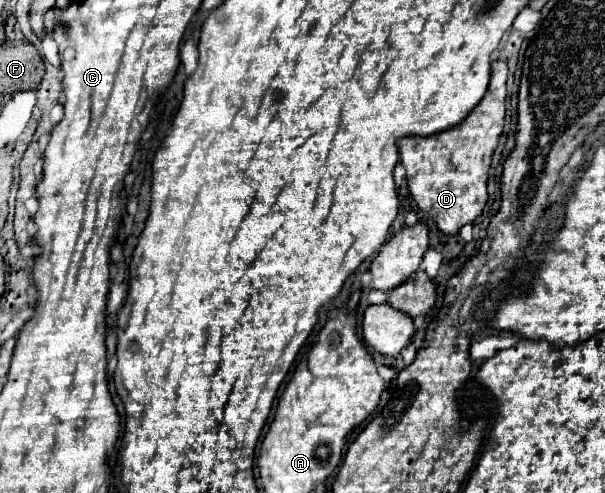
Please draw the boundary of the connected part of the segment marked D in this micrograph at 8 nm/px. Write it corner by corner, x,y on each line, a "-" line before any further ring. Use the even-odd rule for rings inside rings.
507,62
491,64
491,82
483,100
457,126
433,136
409,136
397,142
401,164
407,168
409,192
417,206
427,212
445,234
457,234
461,226
473,222
487,204
487,180
491,156
499,144
505,124

